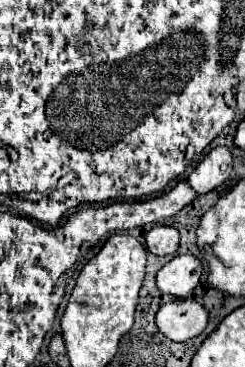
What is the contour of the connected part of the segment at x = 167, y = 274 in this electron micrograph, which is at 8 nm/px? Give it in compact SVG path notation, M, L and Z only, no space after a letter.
M192 254L174 256L156 276L156 286L164 294L172 294L178 298L188 296L198 288L202 276L202 262Z

